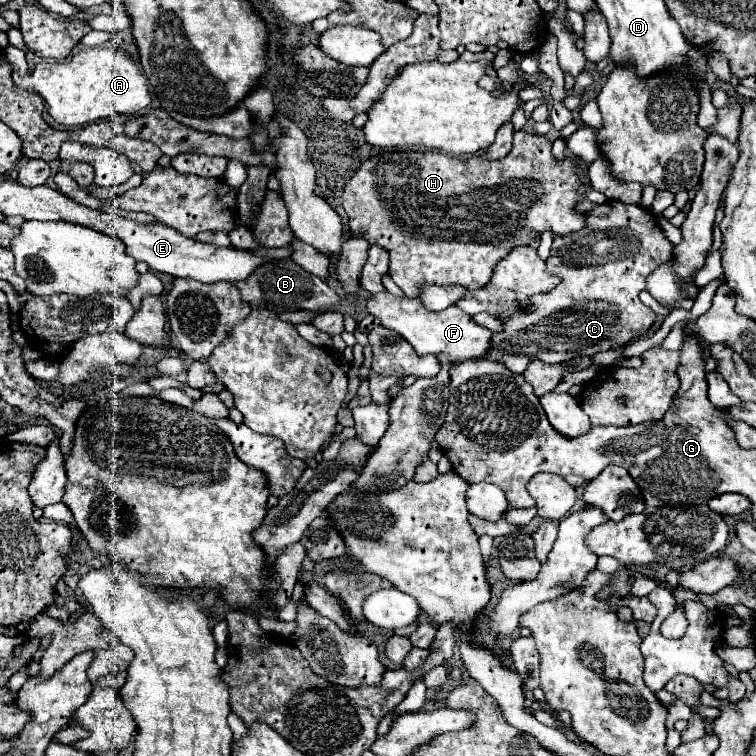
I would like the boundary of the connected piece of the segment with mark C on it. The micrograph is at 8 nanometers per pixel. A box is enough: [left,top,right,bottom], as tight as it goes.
[485,200,673,374]

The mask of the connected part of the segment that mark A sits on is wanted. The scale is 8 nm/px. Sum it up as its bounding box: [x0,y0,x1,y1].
[13,48,151,128]

